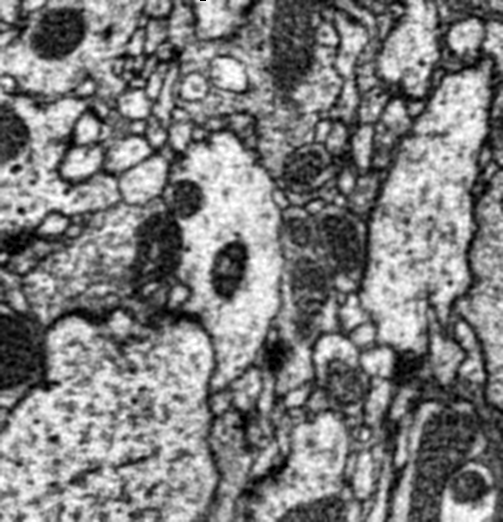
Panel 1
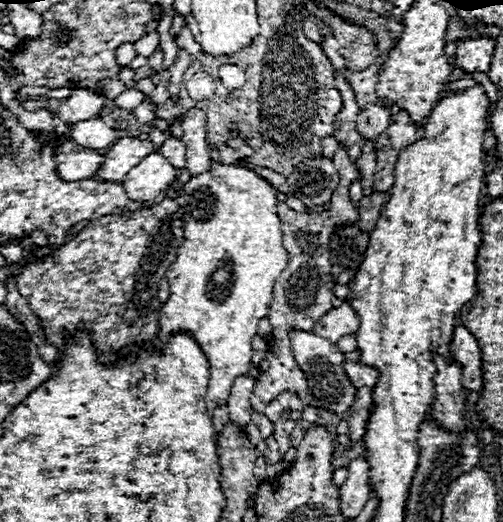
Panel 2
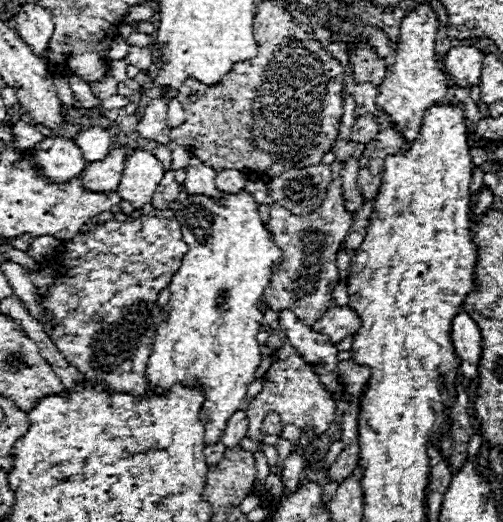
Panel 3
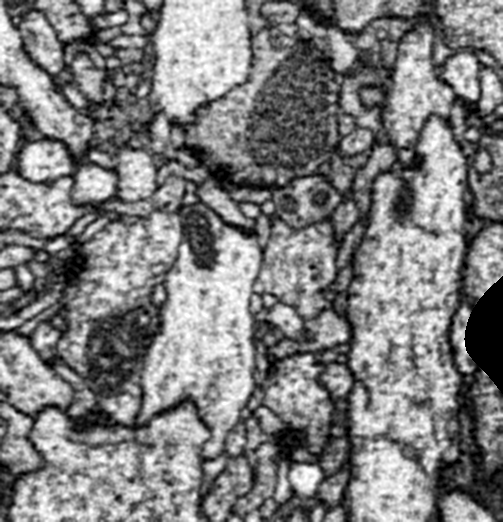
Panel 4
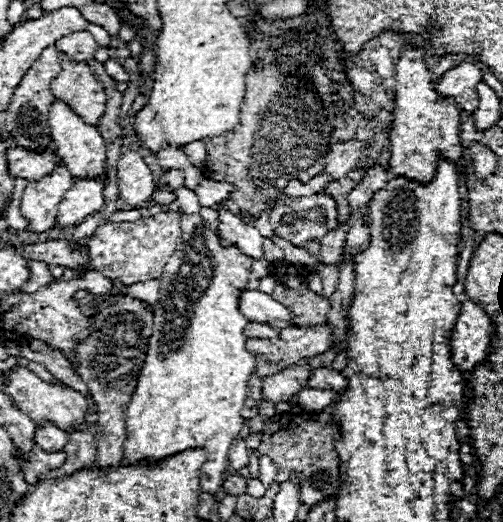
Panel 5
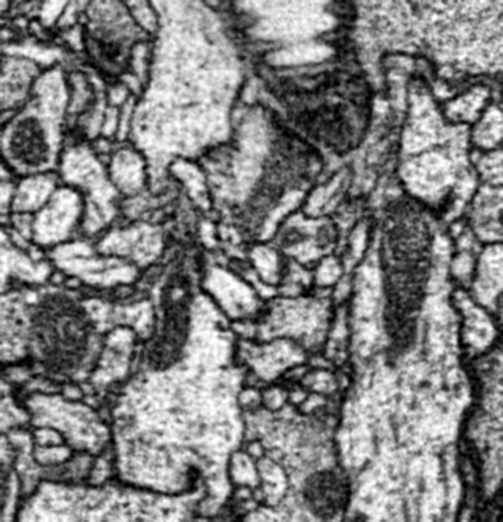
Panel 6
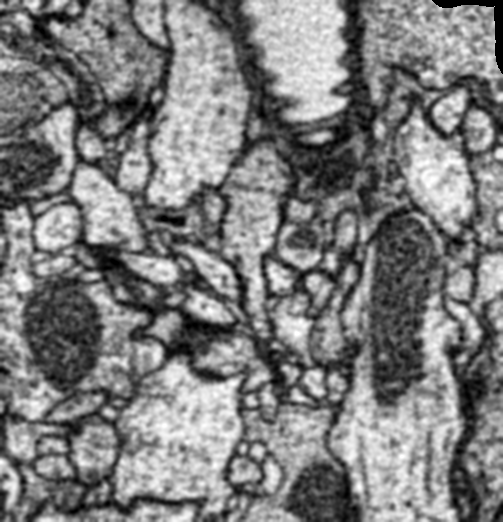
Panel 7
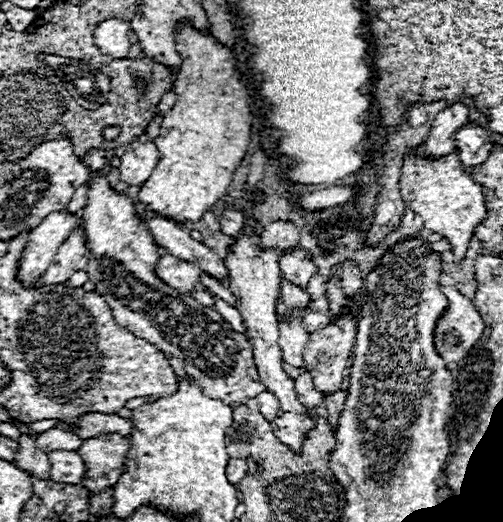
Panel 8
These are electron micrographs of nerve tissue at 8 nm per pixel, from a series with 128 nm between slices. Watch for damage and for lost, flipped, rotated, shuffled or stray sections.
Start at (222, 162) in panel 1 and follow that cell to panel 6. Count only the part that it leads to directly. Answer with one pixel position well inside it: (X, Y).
(179, 414)

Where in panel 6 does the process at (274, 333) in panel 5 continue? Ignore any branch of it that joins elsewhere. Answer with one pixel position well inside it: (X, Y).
(246, 329)

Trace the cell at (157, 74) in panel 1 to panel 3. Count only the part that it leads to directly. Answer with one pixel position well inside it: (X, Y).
(154, 126)

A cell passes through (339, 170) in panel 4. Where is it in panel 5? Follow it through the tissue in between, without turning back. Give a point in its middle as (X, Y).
(340, 191)

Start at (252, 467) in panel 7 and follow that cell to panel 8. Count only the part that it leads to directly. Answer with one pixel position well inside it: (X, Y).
(238, 470)

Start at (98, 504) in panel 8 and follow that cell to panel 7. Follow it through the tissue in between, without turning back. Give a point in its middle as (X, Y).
(98, 496)

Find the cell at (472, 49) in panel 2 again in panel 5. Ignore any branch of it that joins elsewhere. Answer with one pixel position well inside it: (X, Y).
(460, 82)

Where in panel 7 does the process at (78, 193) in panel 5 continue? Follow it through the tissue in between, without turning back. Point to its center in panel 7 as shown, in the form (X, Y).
(59, 227)

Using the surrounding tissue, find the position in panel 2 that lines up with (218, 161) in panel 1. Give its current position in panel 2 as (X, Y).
(229, 162)

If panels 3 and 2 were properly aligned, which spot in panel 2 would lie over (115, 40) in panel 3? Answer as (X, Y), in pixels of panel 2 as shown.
(118, 38)

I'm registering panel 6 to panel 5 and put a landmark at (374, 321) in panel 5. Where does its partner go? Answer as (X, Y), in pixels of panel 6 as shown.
(378, 318)

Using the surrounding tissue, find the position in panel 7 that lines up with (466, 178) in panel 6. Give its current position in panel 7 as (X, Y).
(462, 175)

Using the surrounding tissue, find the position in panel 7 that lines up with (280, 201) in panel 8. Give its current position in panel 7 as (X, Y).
(278, 196)

